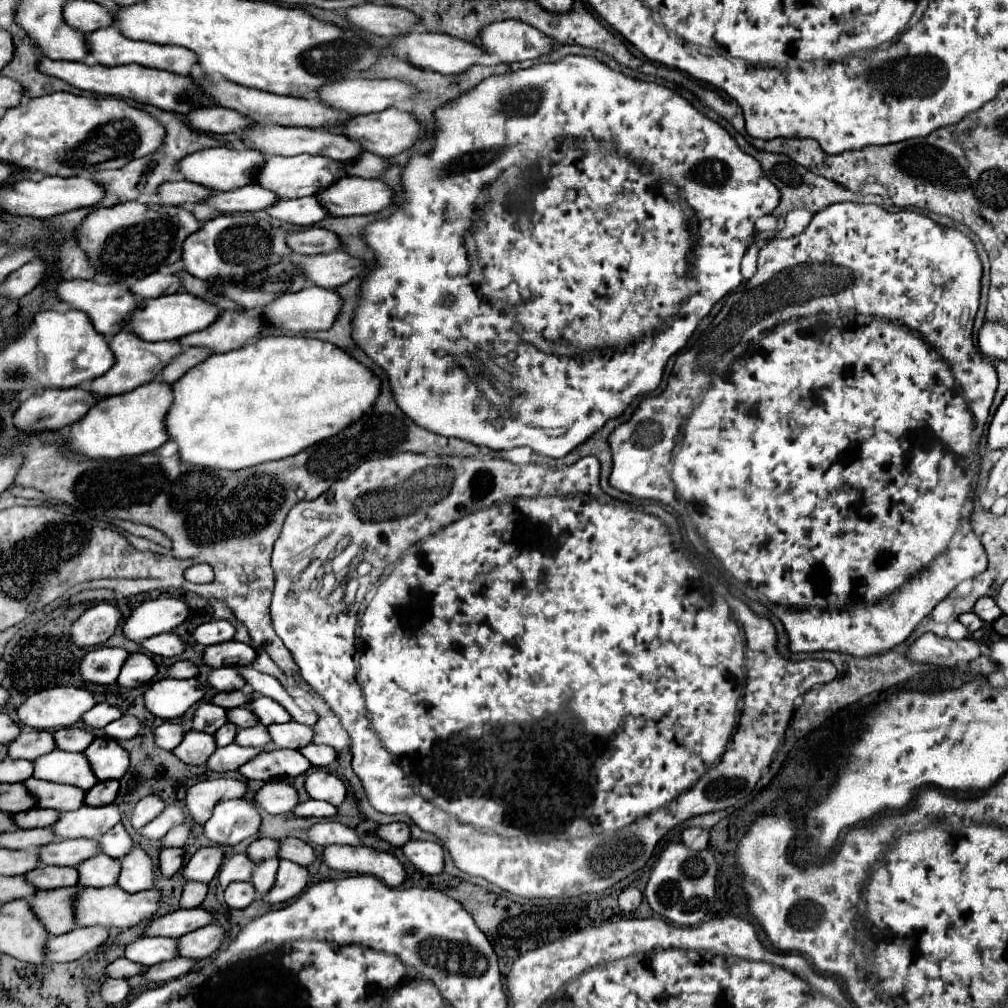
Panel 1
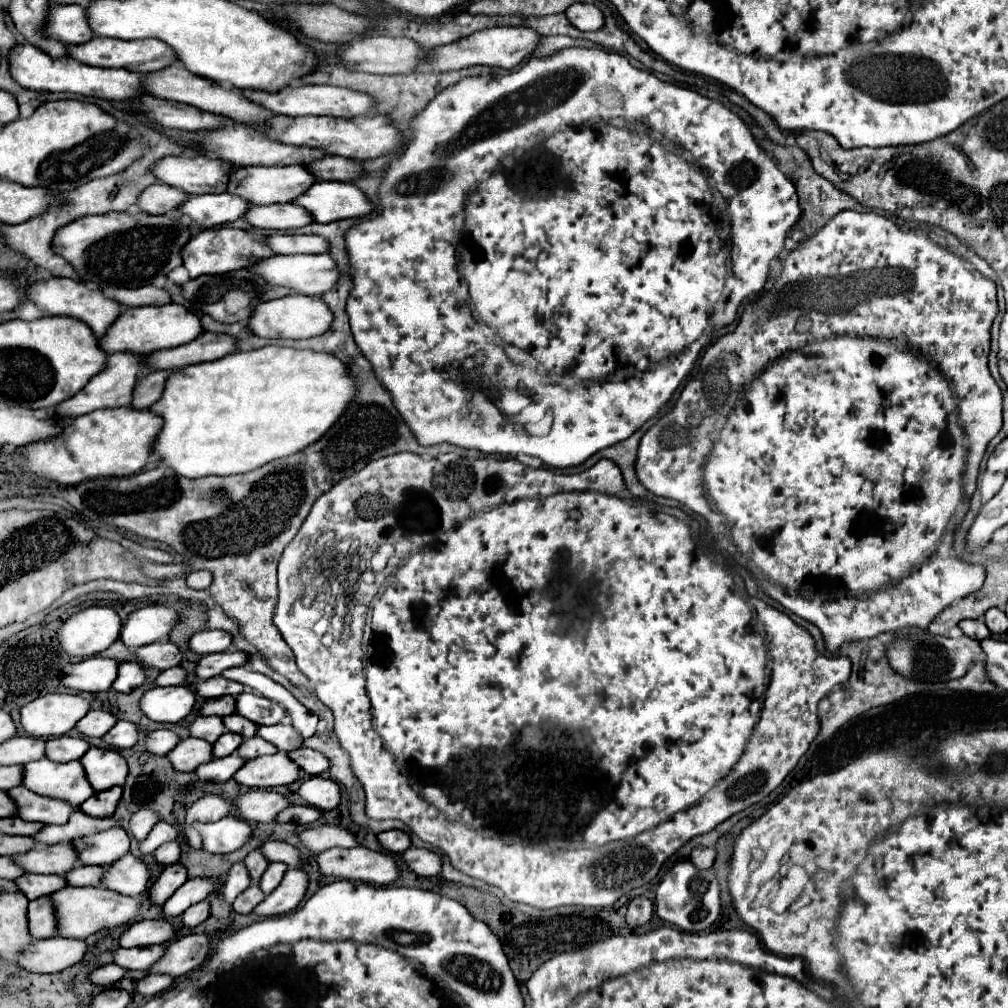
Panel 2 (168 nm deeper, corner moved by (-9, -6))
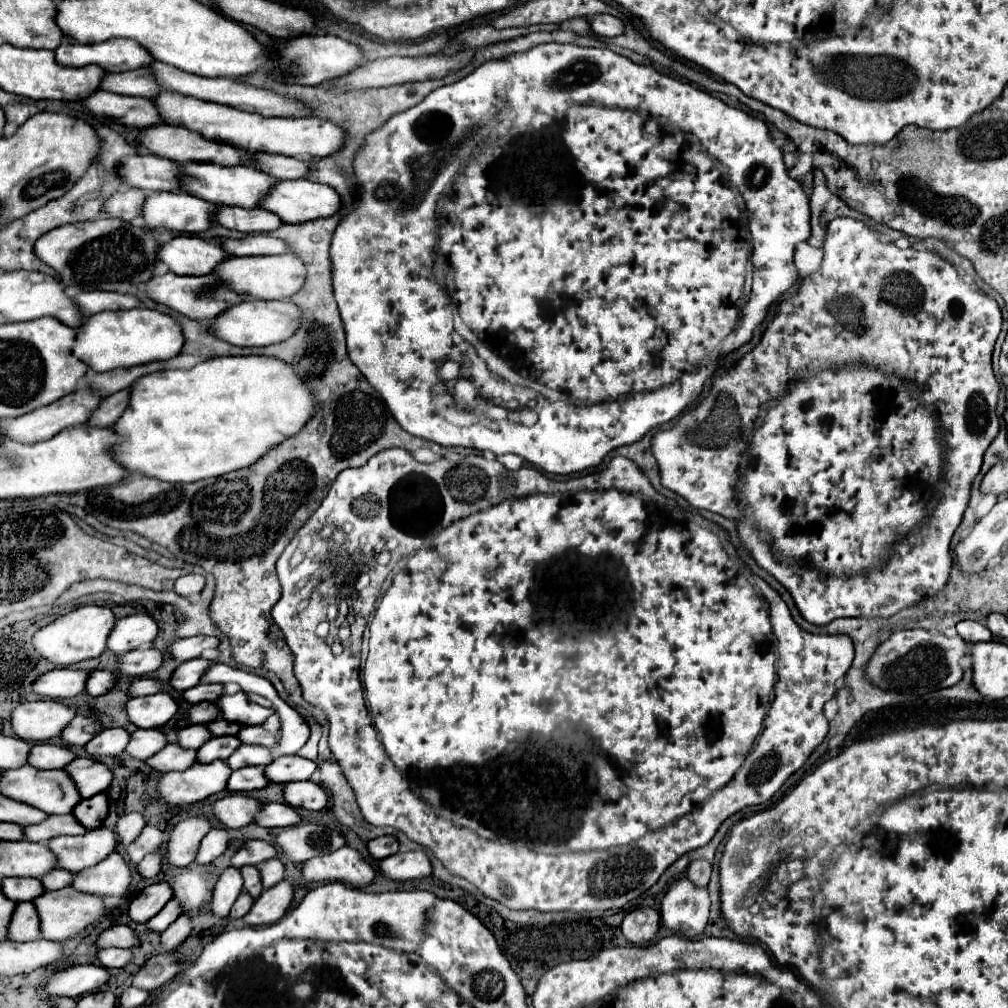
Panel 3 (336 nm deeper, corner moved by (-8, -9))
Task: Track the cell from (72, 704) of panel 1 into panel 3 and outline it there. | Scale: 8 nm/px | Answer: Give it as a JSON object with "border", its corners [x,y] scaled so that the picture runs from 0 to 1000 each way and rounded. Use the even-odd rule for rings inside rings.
{"border":[[[58,695],[22,697],[12,705],[12,723],[24,735],[46,735],[60,729],[65,717],[73,713],[73,705]]]}

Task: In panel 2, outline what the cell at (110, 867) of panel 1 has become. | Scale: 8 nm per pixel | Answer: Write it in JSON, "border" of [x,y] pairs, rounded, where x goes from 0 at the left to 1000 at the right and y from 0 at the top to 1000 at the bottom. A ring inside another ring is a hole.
{"border":[[[78,859],[72,865],[66,865],[64,871],[70,879],[100,879],[104,861],[100,859]]]}

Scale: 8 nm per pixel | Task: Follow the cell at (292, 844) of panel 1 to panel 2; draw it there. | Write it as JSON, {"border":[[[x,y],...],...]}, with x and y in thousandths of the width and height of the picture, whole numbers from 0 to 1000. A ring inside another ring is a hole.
{"border":[[[263,835],[259,839],[259,845],[269,855],[281,855],[289,861],[299,861],[299,857],[301,857],[299,845],[293,839],[285,837],[285,835]]]}

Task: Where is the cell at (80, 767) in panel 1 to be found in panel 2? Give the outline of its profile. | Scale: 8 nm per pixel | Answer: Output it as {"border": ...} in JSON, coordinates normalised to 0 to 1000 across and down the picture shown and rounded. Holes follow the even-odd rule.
{"border":[[[41,752],[37,756],[29,756],[25,758],[23,780],[41,790],[66,794],[72,800],[82,798],[94,788],[78,754],[53,756],[49,752]]]}

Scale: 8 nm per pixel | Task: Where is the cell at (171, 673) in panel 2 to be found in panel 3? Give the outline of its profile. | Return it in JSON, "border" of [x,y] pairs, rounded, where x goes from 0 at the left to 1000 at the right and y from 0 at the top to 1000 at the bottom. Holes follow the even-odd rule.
{"border":[[[135,674],[129,682],[127,682],[127,689],[129,691],[143,691],[143,689],[153,689],[159,686],[159,678],[155,674]]]}

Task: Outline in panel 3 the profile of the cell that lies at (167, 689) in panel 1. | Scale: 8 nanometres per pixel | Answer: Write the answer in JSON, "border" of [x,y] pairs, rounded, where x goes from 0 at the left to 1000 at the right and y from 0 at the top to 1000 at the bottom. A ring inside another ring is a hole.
{"border":[[[153,688],[147,691],[127,693],[123,703],[125,703],[129,717],[133,717],[135,721],[153,723],[153,721],[161,721],[163,717],[167,717],[175,709],[177,699],[167,688]]]}

